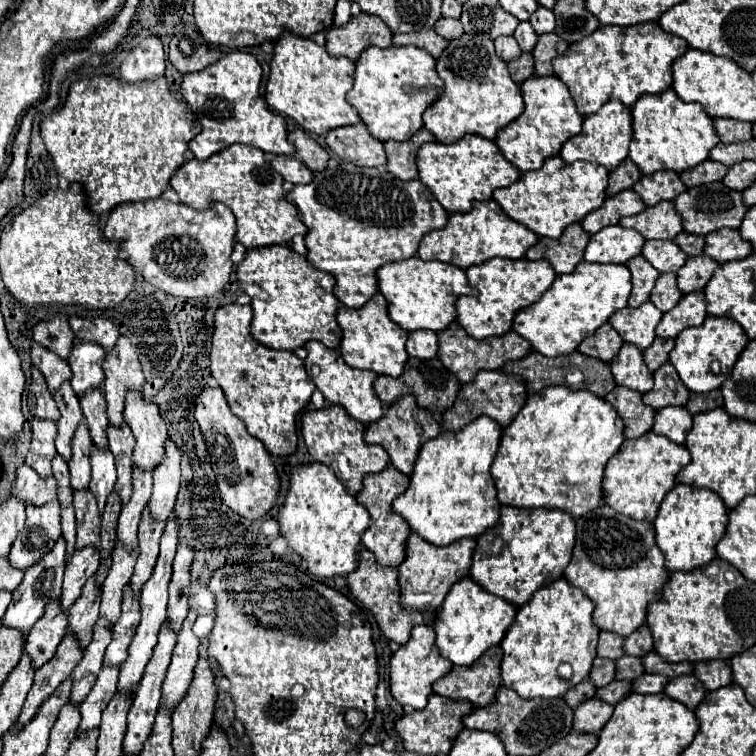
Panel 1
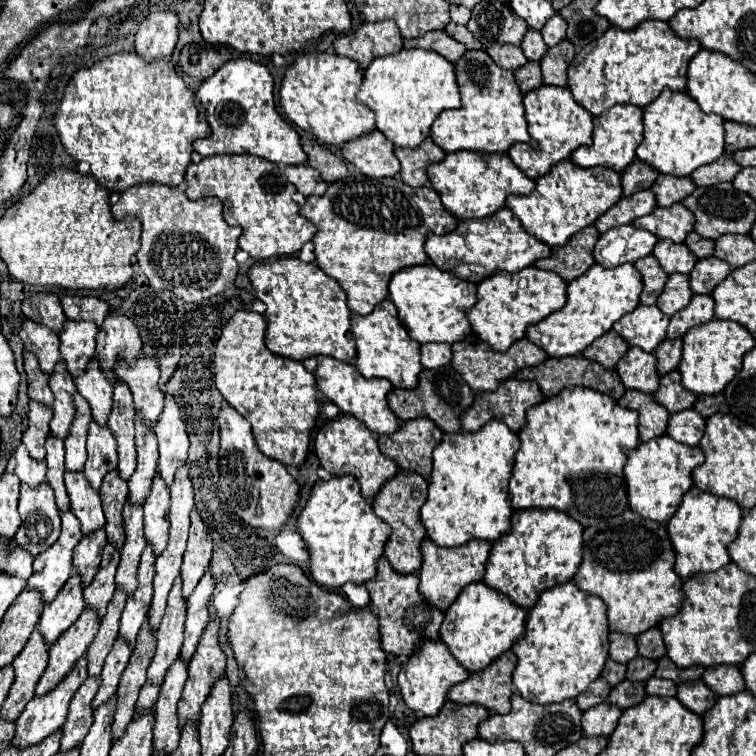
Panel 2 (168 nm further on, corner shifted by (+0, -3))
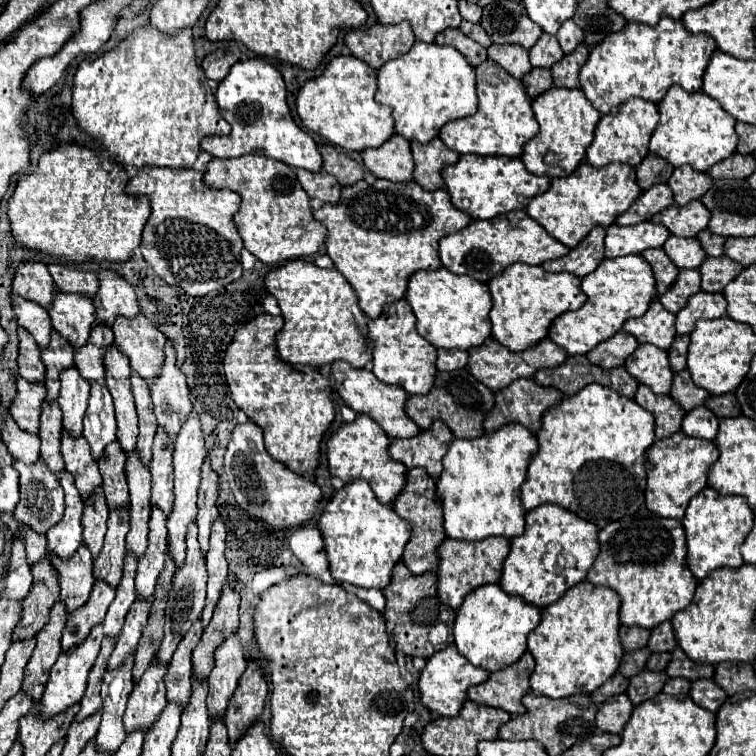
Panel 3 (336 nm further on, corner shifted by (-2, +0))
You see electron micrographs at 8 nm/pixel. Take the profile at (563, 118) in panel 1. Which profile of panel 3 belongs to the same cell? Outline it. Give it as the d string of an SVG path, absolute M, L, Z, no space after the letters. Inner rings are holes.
M551 87L549 91L533 99L533 113L539 123L539 133L525 145L521 161L533 175L569 175L569 171L573 171L573 167L577 167L577 163L585 159L585 149L593 141L593 131L601 113L595 111L595 107L585 99L581 89L559 87Z

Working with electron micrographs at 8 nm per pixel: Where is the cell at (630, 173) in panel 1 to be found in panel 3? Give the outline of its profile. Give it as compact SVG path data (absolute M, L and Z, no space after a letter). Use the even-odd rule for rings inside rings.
M647 155L647 157L643 159L643 163L635 167L637 183L639 183L639 187L641 187L643 191L649 189L649 187L655 185L655 183L667 183L667 179L669 179L669 175L673 173L673 169L675 169L675 167L673 167L671 163L667 163L665 159L661 159L661 157L657 157L657 155Z

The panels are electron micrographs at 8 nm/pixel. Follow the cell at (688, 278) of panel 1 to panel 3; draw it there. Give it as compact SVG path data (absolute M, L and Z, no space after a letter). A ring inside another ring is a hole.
M727 255L721 257L707 257L701 267L701 291L707 293L721 293L723 287L733 281L739 273L741 273L741 265L733 259L729 259Z

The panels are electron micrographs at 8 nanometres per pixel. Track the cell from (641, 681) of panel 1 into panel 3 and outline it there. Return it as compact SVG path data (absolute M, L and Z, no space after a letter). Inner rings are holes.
M681 677L667 679L667 683L663 687L663 693L667 693L667 695L681 695L681 693L687 693L689 691L689 685L691 683L687 679L681 679Z

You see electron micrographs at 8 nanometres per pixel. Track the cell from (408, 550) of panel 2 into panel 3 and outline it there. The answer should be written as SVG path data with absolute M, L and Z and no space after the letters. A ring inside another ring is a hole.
M423 467L407 471L405 489L397 495L397 499L391 503L391 507L397 515L401 515L405 521L409 521L413 525L411 539L403 551L405 567L411 573L419 573L419 575L425 571L433 571L437 567L437 545L445 539L445 531L443 531L441 503L437 501L437 495L435 495L435 481L427 475L427 471Z

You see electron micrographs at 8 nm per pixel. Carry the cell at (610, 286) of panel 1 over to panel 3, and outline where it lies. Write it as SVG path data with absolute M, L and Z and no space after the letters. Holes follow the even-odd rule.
M641 255L603 259L597 269L583 277L581 291L587 295L587 301L575 309L561 313L549 327L547 337L563 347L569 355L585 355L597 343L613 337L621 331L623 323L631 317L641 317L649 303L655 297L655 279L651 265Z

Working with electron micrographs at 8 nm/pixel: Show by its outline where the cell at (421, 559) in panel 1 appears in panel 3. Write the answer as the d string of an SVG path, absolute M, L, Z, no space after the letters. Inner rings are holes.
M487 537L483 541L451 541L445 539L439 547L439 565L437 565L437 595L439 599L457 609L465 595L485 583L497 583L501 577L501 563L509 553L509 539L505 537Z

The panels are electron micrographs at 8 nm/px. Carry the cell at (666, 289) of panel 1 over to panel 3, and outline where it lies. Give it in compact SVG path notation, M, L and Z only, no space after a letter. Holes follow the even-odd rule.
M697 269L679 271L677 281L669 287L665 295L659 297L661 305L671 313L679 313L687 305L687 299L699 291L699 283L701 283L701 277Z

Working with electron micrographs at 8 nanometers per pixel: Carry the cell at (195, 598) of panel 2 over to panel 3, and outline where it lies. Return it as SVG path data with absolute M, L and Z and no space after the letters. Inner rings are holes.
M217 519L213 523L213 531L211 531L211 541L209 541L209 551L207 551L207 597L205 597L205 607L203 607L203 615L201 615L201 623L203 627L209 625L209 619L213 615L213 609L221 597L223 585L227 581L227 561L225 561L225 525L221 519Z

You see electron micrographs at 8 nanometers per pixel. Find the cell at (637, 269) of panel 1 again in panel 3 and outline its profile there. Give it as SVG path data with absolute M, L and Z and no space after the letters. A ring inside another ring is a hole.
M645 249L641 253L643 259L653 267L653 277L657 283L657 297L661 297L677 279L679 269L673 265L673 261L663 253L663 249Z

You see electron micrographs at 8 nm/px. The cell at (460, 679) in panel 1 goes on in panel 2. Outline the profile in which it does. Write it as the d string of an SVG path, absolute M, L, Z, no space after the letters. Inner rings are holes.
M513 652L503 654L485 670L475 672L465 682L455 684L449 690L449 700L457 704L481 704L491 714L507 714L511 710L511 676L515 666L517 656Z

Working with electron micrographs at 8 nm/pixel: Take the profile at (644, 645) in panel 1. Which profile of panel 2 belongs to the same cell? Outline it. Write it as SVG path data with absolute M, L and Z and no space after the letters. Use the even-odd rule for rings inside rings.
M651 628L643 634L639 634L637 636L637 646L639 646L639 656L651 658L651 660L659 660L667 654L665 642L663 642L663 636L661 636L659 628Z

